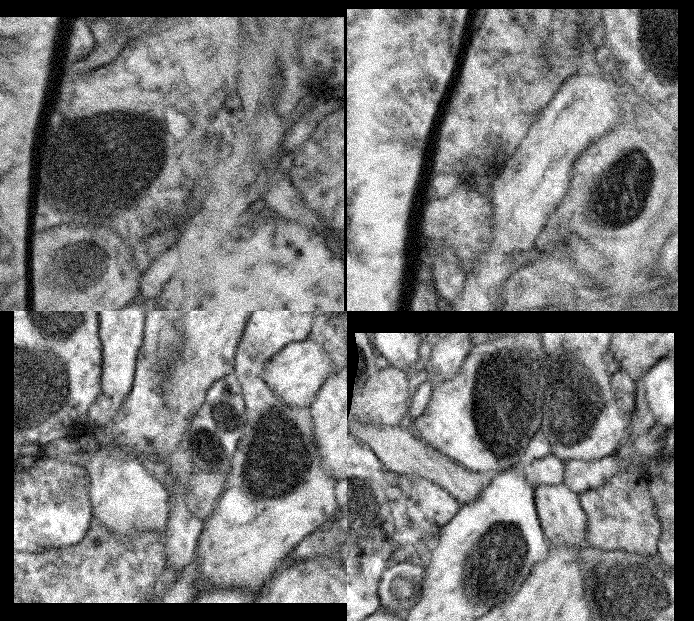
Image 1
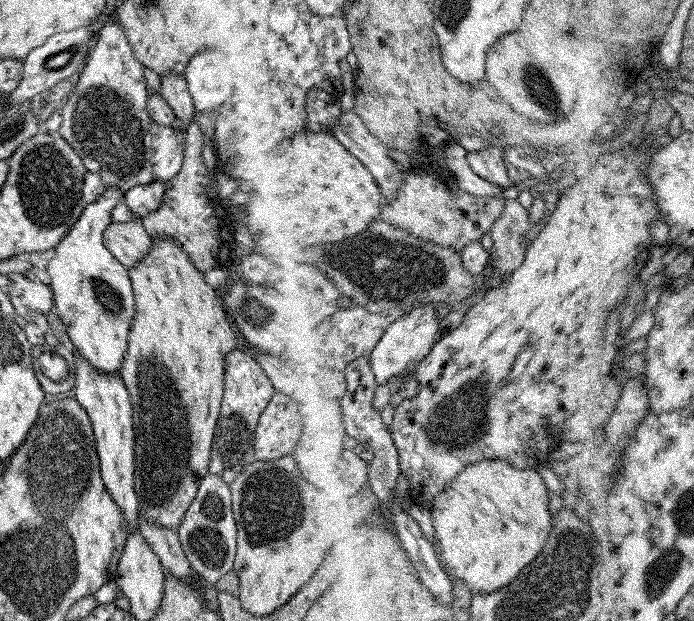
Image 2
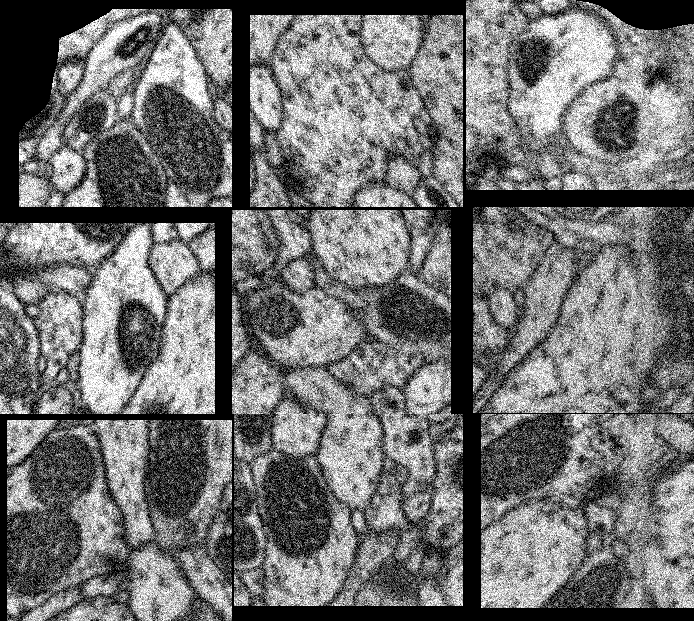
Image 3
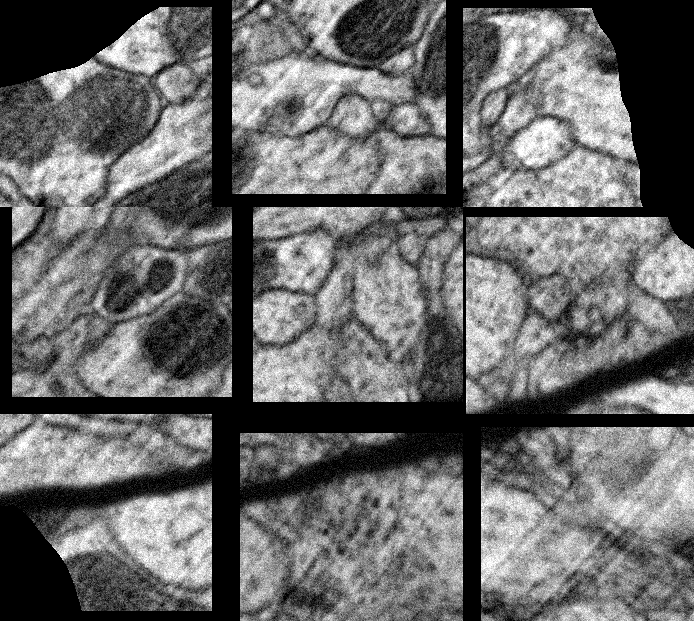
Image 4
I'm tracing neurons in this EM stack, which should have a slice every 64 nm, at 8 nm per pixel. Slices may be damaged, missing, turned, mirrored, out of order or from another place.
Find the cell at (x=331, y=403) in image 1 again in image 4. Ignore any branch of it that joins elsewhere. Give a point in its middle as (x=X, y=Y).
(x=289, y=381)

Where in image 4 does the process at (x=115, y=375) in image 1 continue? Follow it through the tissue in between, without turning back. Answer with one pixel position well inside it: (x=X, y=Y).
(x=184, y=135)

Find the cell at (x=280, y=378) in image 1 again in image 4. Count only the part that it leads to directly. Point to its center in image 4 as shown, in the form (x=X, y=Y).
(x=276, y=317)

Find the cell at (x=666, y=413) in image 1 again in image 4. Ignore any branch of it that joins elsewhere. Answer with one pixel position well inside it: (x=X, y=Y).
(x=543, y=144)

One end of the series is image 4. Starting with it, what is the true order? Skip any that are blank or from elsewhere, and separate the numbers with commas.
4, 2, 3, 1

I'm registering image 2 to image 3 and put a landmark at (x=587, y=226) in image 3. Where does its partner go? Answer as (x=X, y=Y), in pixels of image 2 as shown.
(x=538, y=185)

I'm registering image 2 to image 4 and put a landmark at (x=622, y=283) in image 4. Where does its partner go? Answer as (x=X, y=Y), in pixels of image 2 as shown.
(x=328, y=27)

